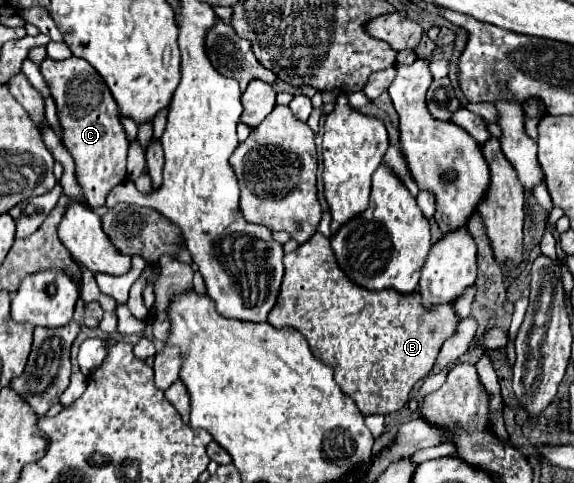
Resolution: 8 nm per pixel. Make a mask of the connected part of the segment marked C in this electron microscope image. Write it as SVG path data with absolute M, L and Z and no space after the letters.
M69 57L65 61L53 61L53 59L45 59L41 63L41 73L51 89L51 95L55 99L57 105L57 113L59 113L59 121L63 127L63 145L67 147L67 151L73 155L75 159L75 173L77 173L77 181L83 187L85 199L91 207L99 207L105 205L105 197L107 193L123 183L127 179L127 151L129 151L129 139L127 133L119 121L119 107L107 87L107 83L103 81L103 77L85 61L85 59L77 59L77 57Z

